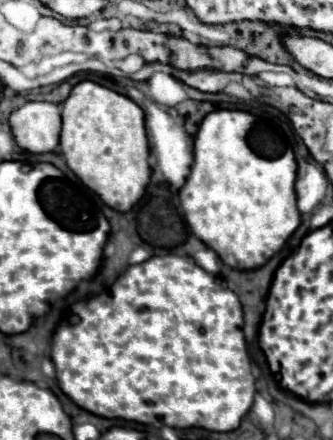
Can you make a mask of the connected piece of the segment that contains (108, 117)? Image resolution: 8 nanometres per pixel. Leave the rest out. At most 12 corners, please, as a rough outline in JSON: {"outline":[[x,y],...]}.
{"outline":[[82,81],[60,151],[114,211],[150,181],[144,113]]}

